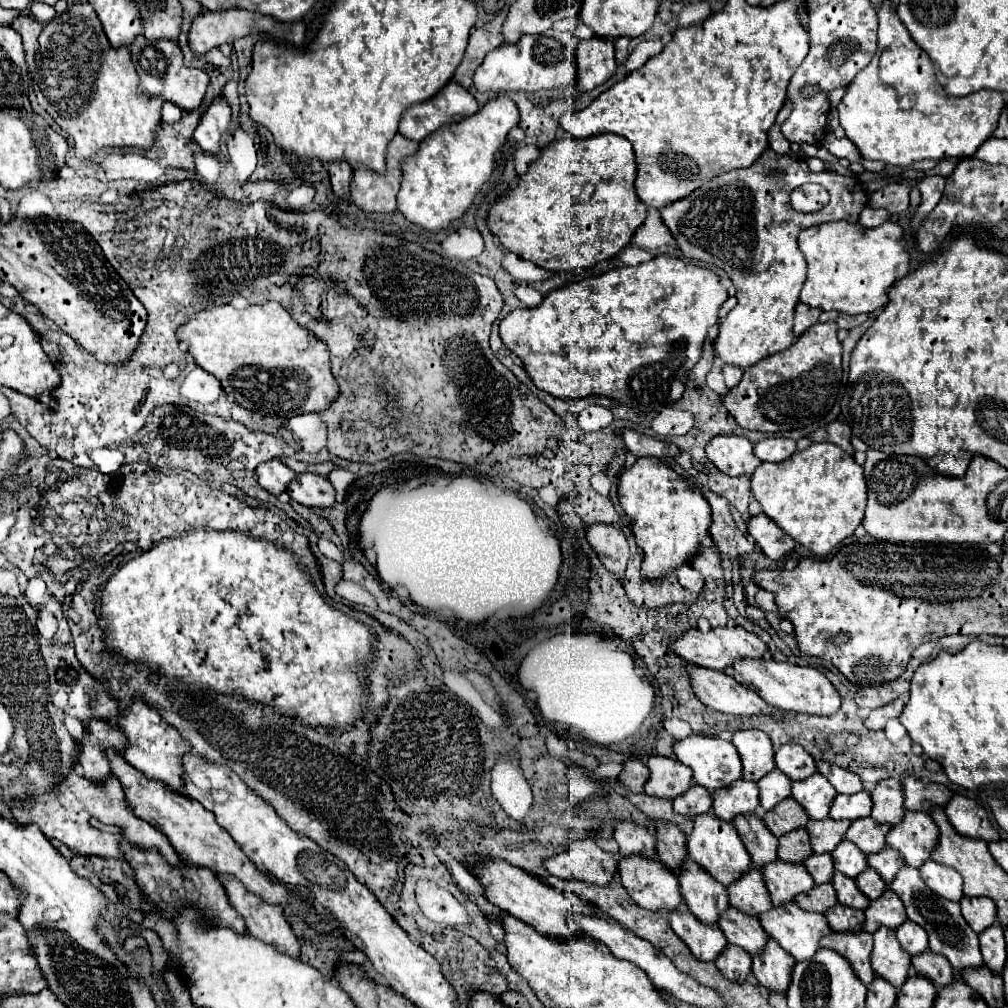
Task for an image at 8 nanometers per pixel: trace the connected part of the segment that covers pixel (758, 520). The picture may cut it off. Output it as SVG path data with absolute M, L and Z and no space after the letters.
M763 512L749 518L747 532L771 560L785 558L795 546L793 538L783 534L783 530L779 530L779 526L775 526L775 522L771 522L771 518L767 518Z

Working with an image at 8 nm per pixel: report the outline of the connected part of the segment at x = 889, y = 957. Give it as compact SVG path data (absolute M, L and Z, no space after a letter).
M887 928L875 930L871 966L879 976L883 976L895 988L899 988L907 980L911 970L911 956L899 946L895 932Z

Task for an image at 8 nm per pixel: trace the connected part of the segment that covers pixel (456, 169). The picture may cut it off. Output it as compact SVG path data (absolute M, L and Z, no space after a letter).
M501 94L489 100L477 114L467 116L461 122L441 126L429 134L411 158L403 164L401 190L397 194L397 210L405 218L427 230L447 228L453 220L459 220L471 206L477 190L491 178L495 154L503 146L509 130L519 124L519 112L515 102Z

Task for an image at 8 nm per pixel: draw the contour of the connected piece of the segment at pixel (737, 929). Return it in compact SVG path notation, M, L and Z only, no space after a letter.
M729 906L727 914L719 918L719 928L729 944L745 948L751 956L759 954L767 942L767 932L761 928L759 920L735 910L733 906Z

